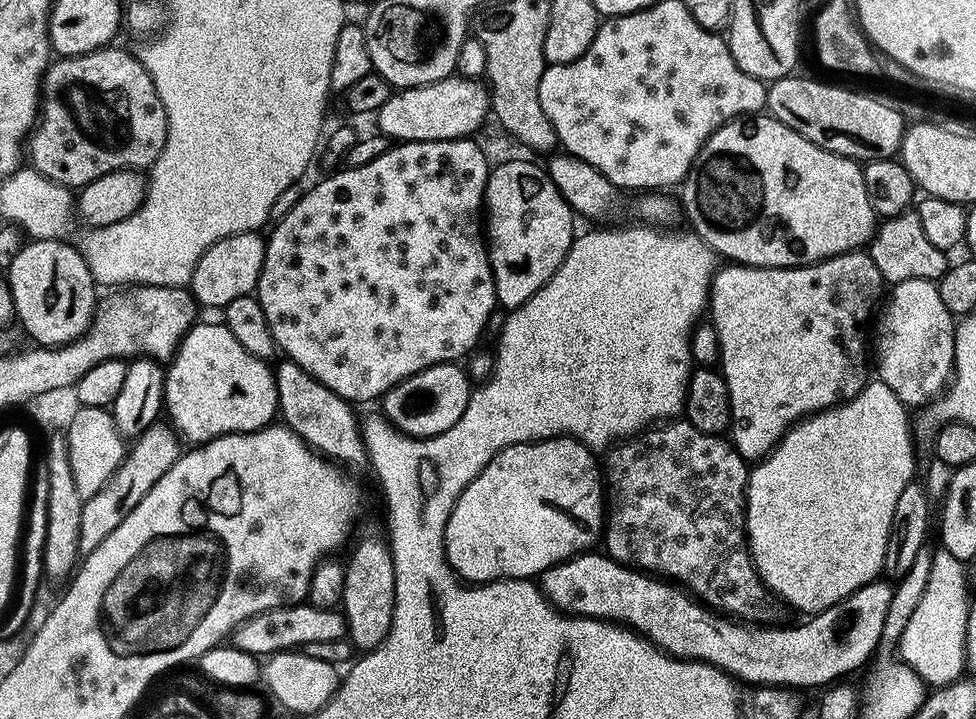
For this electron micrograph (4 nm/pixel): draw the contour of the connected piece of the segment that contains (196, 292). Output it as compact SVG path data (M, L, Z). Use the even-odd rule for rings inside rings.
M259 231L243 232L222 238L214 242L202 254L202 258L194 266L190 291L196 298L197 305L223 310L234 298L251 296L257 291L262 266L266 258L266 240Z

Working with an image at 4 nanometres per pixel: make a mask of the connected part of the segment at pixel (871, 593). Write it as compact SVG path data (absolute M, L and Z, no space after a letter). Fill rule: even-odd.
M600 550L589 551L579 557L578 562L550 566L545 572L540 573L538 587L544 599L557 612L566 616L585 616L588 620L602 620L623 626L635 632L637 636L643 636L661 652L667 652L677 660L699 660L705 664L715 664L721 671L727 672L741 683L745 683L749 677L753 678L753 685L756 686L775 686L779 681L792 681L796 690L812 690L815 681L821 681L825 686L831 685L841 679L839 676L847 668L854 667L856 660L862 664L868 655L872 656L877 651L894 591L893 585L887 579L877 578L852 593L842 604L842 608L848 611L848 629L845 630L844 636L836 636L840 632L839 607L825 608L824 611L815 613L808 618L807 627L800 624L800 630L794 632L767 632L767 629L752 632L743 623L730 618L721 619L724 621L719 624L715 620L717 617L689 593L671 583L661 582L649 573L620 564Z

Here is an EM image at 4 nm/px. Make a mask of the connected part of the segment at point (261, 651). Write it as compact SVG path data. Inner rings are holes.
M309 604L275 608L252 616L232 632L231 647L255 656L269 656L274 652L289 651L314 642L330 642L343 639L347 635L347 620L343 611L326 609Z

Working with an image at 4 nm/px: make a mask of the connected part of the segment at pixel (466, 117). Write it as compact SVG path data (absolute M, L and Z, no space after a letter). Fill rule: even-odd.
M453 74L447 76L444 80L439 80L438 82L430 82L429 84L423 84L417 88L401 88L399 90L393 91L392 97L384 105L381 106L379 112L375 113L374 120L380 123L379 131L387 137L389 141L392 142L411 142L414 140L463 140L465 138L475 137L476 131L484 124L484 119L489 119L490 116L490 92L483 83L479 84L479 79L469 78L459 74Z

